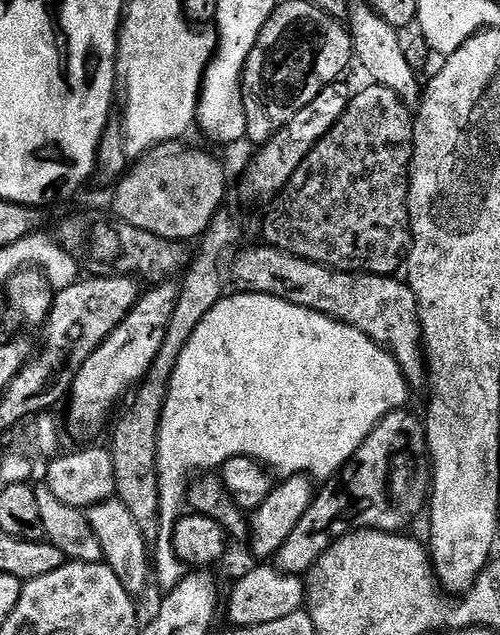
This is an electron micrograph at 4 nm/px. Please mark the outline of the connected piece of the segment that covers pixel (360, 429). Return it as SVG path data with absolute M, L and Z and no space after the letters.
M239 292L238 294L224 295L222 300L201 318L201 326L193 330L193 338L185 346L181 358L177 362L171 382L167 386L167 401L163 406L163 413L159 422L159 441L157 442L157 474L159 475L159 537L153 542L153 580L160 584L163 590L170 590L177 586L177 582L185 575L185 566L175 557L175 551L171 545L171 530L179 521L181 509L187 498L187 489L196 474L207 474L212 470L222 469L229 458L248 456L259 461L272 473L280 477L310 476L312 481L326 482L332 476L338 476L339 472L357 454L357 450L369 438L369 434L390 412L400 411L407 400L409 385L399 368L398 362L391 357L377 342L373 342L361 330L357 330L348 324L342 324L336 320L330 320L325 314L305 310L301 306L293 306L281 298L273 298L265 294L253 294L252 292Z

